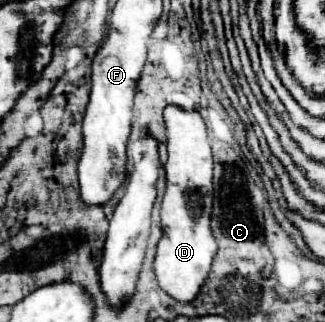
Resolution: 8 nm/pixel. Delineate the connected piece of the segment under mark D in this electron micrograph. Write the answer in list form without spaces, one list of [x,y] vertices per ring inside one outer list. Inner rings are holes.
[[[169,104],[163,110],[167,126],[167,188],[161,202],[163,236],[157,244],[155,274],[159,286],[179,302],[193,302],[211,270],[217,242],[209,228],[213,202],[213,154],[205,132],[205,122],[197,110],[183,110]]]

